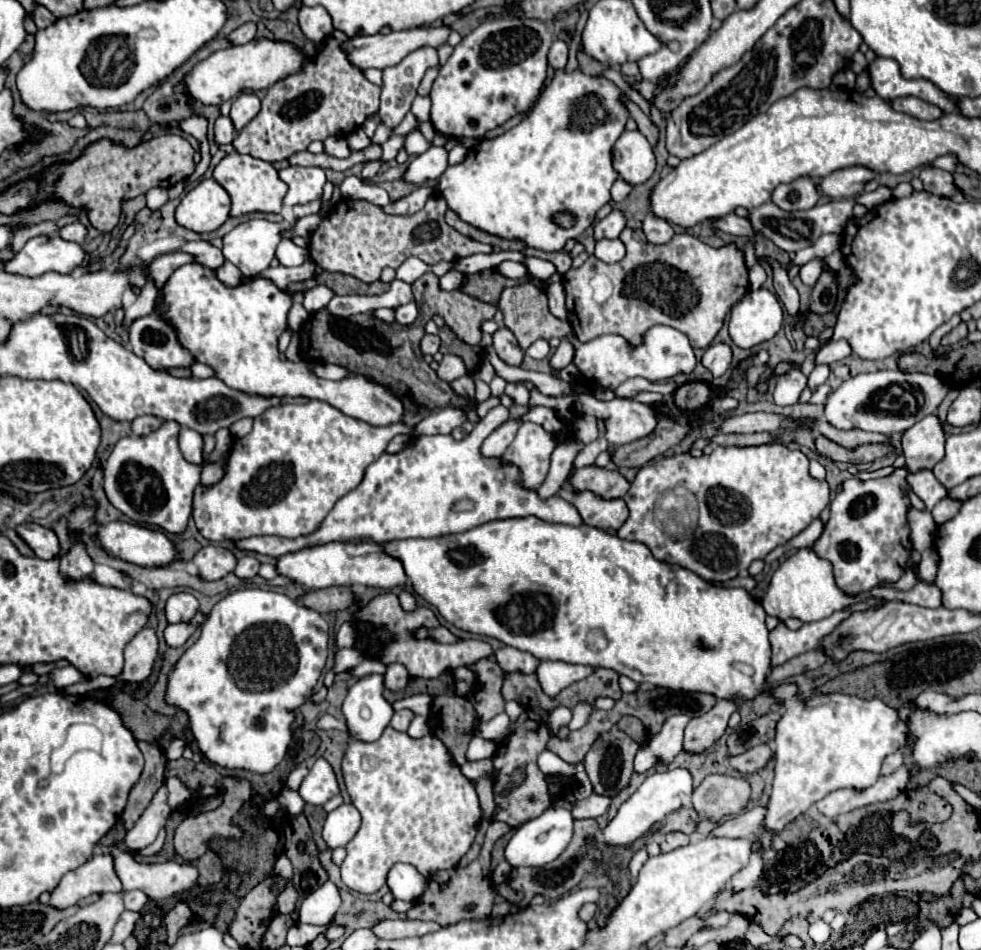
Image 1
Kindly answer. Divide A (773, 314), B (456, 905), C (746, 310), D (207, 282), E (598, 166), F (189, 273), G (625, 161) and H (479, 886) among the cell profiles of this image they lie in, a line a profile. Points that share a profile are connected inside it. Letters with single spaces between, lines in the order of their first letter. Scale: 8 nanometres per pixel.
A C
B H
D F
E
G

